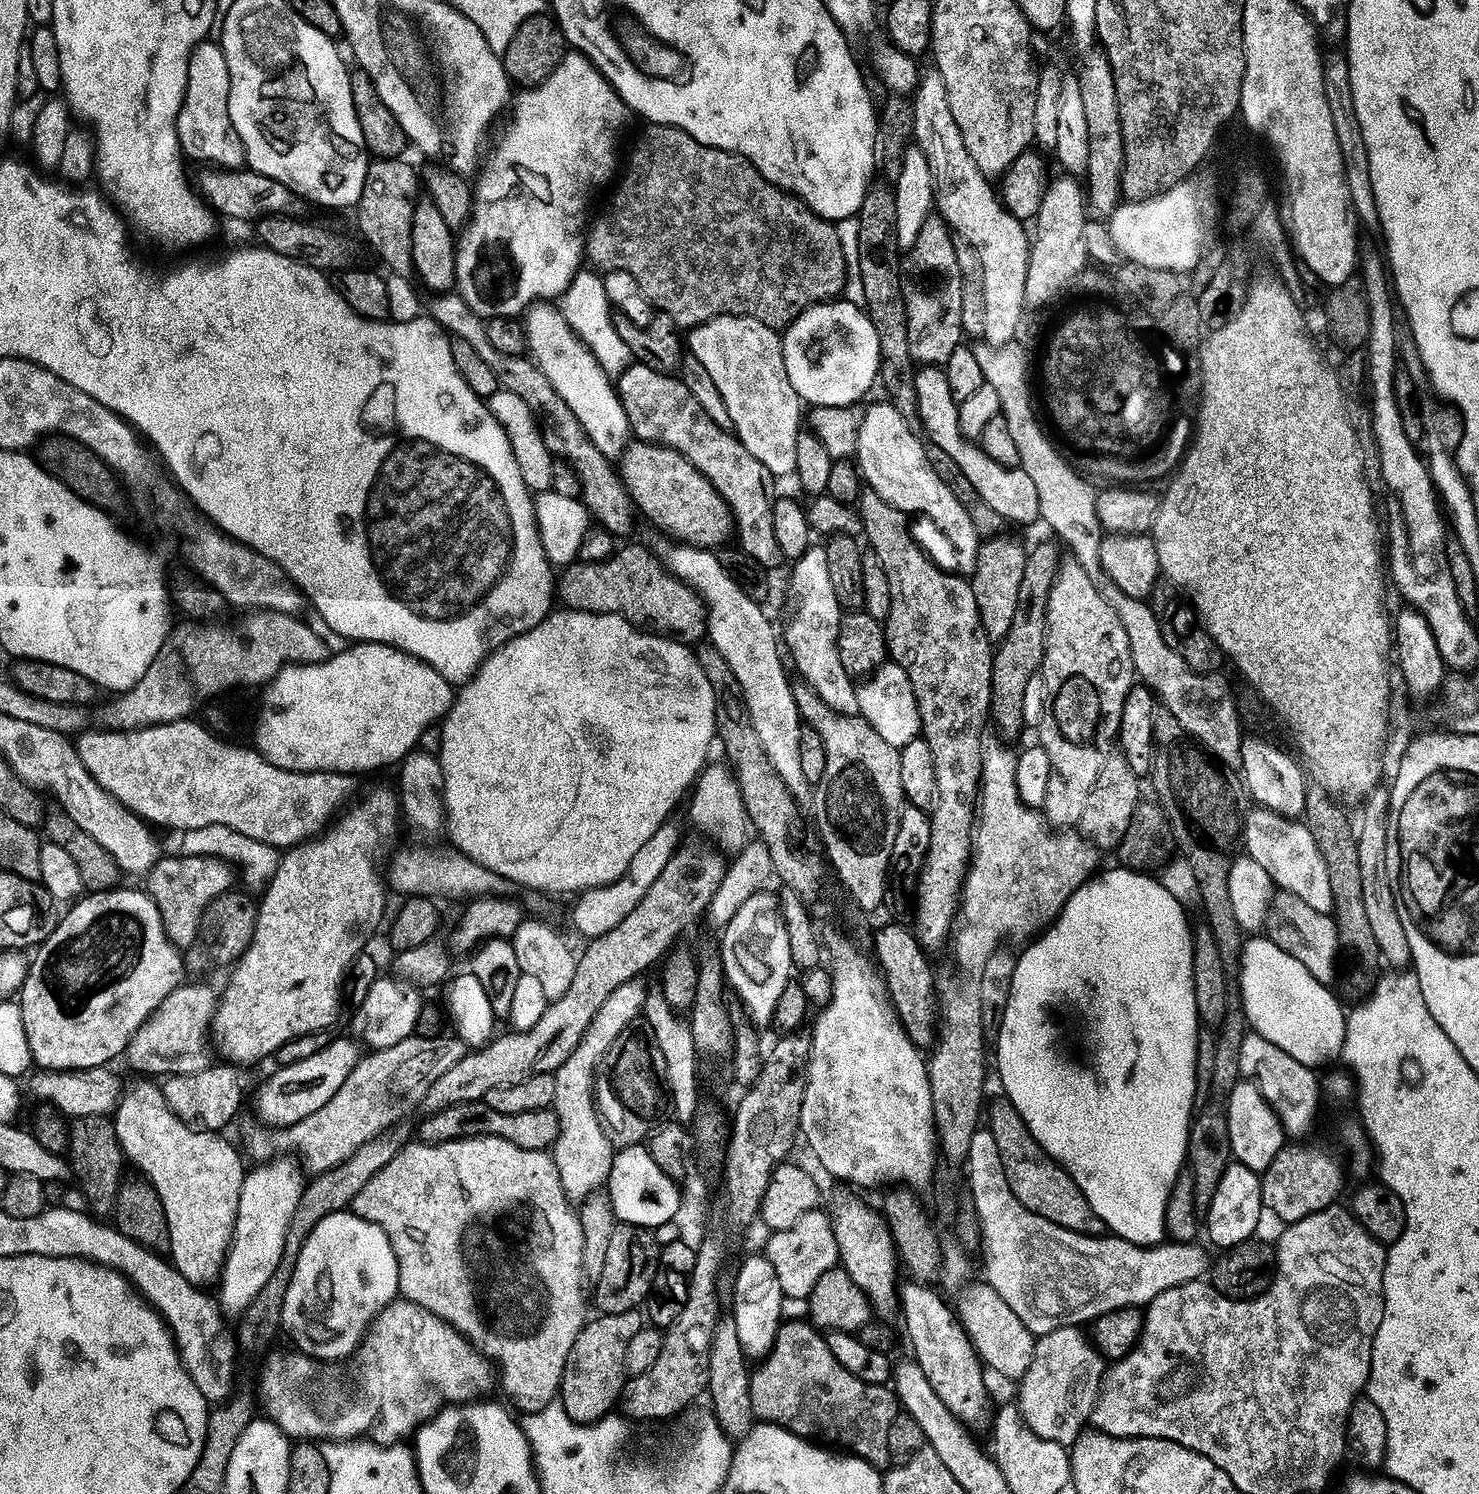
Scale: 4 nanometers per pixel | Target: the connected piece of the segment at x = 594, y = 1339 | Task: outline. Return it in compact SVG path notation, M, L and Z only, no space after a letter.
M639 1309L603 1313L589 1319L575 1339L563 1368L560 1384L560 1403L571 1420L580 1424L595 1423L603 1419L621 1397L627 1383L624 1356L626 1344L644 1326L644 1316Z

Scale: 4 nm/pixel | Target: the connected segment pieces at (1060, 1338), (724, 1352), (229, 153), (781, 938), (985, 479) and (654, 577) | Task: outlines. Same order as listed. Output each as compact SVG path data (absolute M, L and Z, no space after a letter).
M1076 1326L1060 1327L1039 1337L1030 1362L1030 1370L1019 1381L1018 1407L1026 1414L1026 1423L1038 1438L1058 1446L1071 1446L1091 1421L1106 1375L1106 1360L1096 1351L1091 1339Z
M732 1314L721 1315L713 1331L712 1344L707 1352L709 1356L709 1382L707 1395L712 1395L712 1404L716 1407L715 1423L727 1439L739 1442L752 1431L754 1417L750 1402L750 1364L744 1361L744 1348L740 1345L742 1329L735 1324Z
M205 38L188 55L186 94L176 119L180 151L189 161L205 160L205 165L217 169L239 169L245 163L244 147L230 122L229 94L230 70L226 70L226 54L215 39Z
M768 891L750 894L750 898L746 898L746 902L738 906L738 914L730 918L718 940L727 987L732 992L736 991L737 998L752 1015L751 1023L756 1026L771 1025L774 1006L778 1006L778 998L782 995L782 990L786 990L793 979L792 972L794 973L790 934L784 921L784 912L776 901L775 894Z
M924 366L915 373L916 393L920 403L920 424L928 431L927 439L942 447L950 457L954 458L957 466L966 474L976 495L1009 525L1032 524L1040 520L1040 506L1038 504L1038 489L1026 470L1007 468L994 458L987 456L979 443L973 442L962 434L958 412L960 406L950 394L950 382L946 382L946 374L939 367Z
M628 544L602 562L573 562L559 573L554 584L554 592L565 609L573 612L616 612L637 626L650 625L651 631L679 640L689 646L703 641L706 636L706 609L703 600L680 579L676 579L666 569L661 557L640 544Z

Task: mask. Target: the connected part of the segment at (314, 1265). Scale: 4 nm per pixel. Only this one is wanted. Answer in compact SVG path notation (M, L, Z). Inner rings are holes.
M347 1209L337 1210L314 1226L296 1256L286 1298L283 1299L281 1327L308 1358L320 1362L347 1359L362 1343L377 1314L397 1297L398 1284L397 1258L380 1224L362 1219Z

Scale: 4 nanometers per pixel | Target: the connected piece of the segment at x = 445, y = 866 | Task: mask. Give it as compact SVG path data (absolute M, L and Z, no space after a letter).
M404 848L392 861L386 864L386 880L396 892L404 892L405 897L426 896L441 898L449 896L452 900L477 898L479 896L511 897L514 891L512 881L494 874L486 866L474 862L470 857L455 850L448 852L431 852L428 848Z

